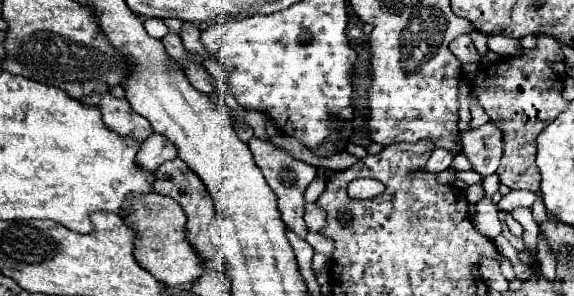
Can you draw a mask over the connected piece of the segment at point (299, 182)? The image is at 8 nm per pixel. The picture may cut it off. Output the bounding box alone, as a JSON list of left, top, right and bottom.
[248,137,316,237]

